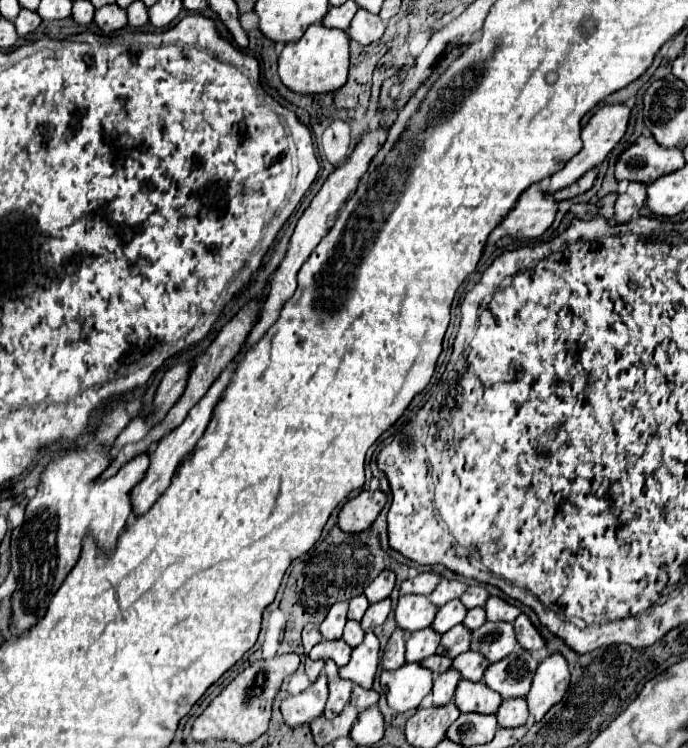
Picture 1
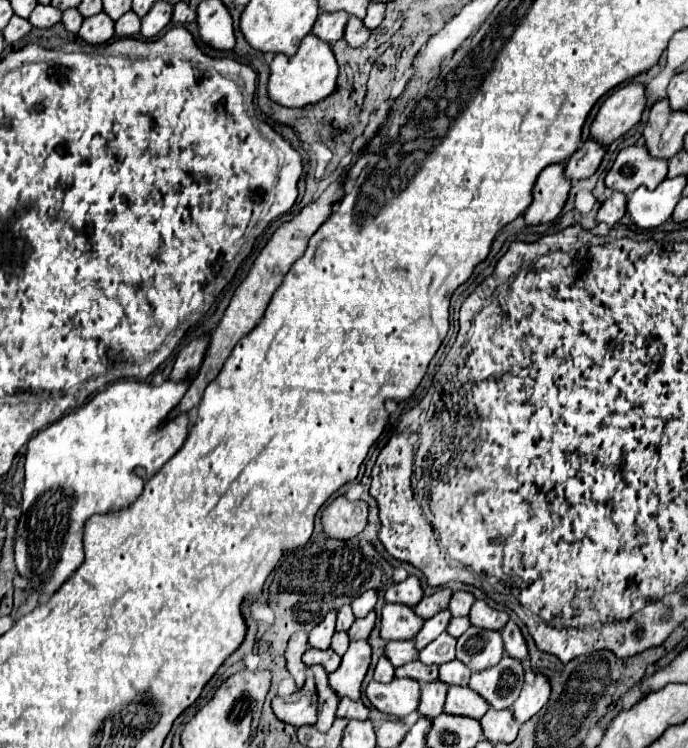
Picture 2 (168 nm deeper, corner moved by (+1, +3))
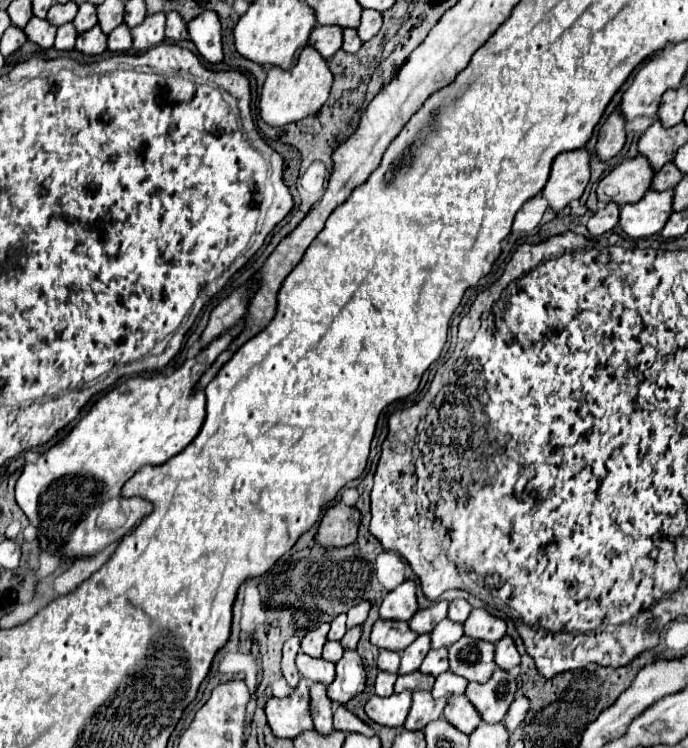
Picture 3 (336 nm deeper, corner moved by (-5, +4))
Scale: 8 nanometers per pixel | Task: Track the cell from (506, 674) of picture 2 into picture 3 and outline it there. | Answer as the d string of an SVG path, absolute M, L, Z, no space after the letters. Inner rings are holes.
M496 669L490 681L468 683L466 697L478 709L482 721L498 723L506 717L506 709L510 709L516 691L518 691L518 679L514 679L504 669Z

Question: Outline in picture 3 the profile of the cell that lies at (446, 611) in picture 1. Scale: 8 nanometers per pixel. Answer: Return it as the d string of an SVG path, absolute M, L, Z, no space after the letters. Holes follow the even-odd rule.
M430 633L418 635L418 639L400 653L402 655L402 665L400 665L398 673L412 673L412 671L416 671L422 665L422 661L424 661L428 651L430 651Z

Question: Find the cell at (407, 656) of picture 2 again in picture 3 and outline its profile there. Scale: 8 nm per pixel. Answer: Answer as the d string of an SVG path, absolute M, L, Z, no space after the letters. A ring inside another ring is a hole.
M388 649L380 651L378 669L390 671L390 673L398 673L398 665L400 665L400 655L398 653L388 653Z

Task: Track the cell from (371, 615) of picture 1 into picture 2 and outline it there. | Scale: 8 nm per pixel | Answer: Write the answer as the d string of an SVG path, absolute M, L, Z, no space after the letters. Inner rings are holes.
M370 612L368 616L354 620L354 624L348 630L350 640L366 640L370 636L370 630L374 628L374 622L376 622L376 612Z

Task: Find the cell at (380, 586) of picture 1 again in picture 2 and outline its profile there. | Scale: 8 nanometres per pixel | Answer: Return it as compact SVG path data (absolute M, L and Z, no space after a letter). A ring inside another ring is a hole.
M376 590L364 592L360 598L356 598L356 600L350 604L354 616L356 616L356 618L364 618L364 616L376 606L376 600L378 600L378 592L376 592Z

